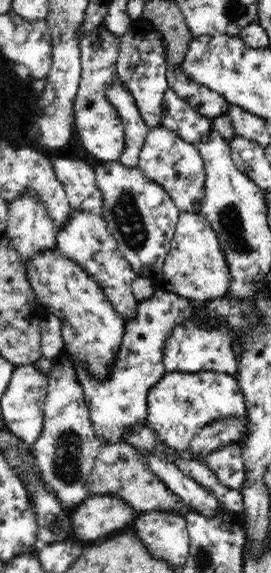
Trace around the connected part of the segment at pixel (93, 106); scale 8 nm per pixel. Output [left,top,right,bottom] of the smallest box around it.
[74,23,124,162]

